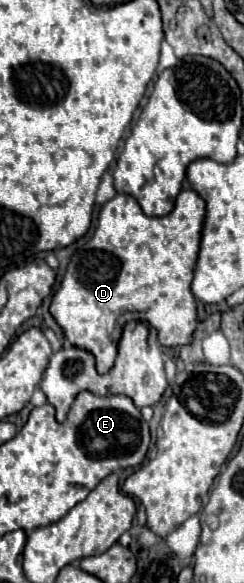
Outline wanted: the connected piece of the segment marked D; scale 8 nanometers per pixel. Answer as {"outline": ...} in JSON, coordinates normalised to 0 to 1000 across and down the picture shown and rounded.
{"outline":[[[738,328],[721,338],[721,355],[705,365],[664,372],[607,372],[566,355],[557,341],[533,334],[475,334],[443,348],[426,348],[402,389],[385,396],[385,407],[320,431],[303,434],[270,472],[246,485],[246,496],[213,509],[205,537],[238,551],[238,557],[262,564],[262,575],[279,585],[311,595],[336,595],[352,602],[377,602],[393,612],[393,633],[410,640],[443,640],[467,626],[467,609],[484,602],[492,571],[475,571],[467,551],[484,557],[484,547],[525,533],[590,533],[590,551],[607,551],[631,564],[648,564],[648,585],[672,595],[746,595],[779,592],[795,585],[795,568],[811,561],[811,527],[803,513],[787,506],[787,475],[795,475],[795,455],[820,431],[820,400],[836,389],[844,372],[844,348],[803,328]]]}

